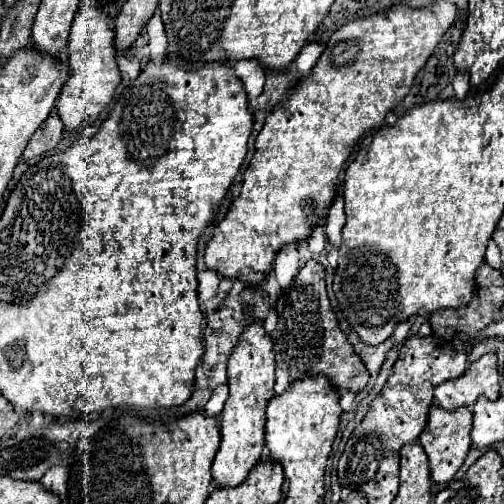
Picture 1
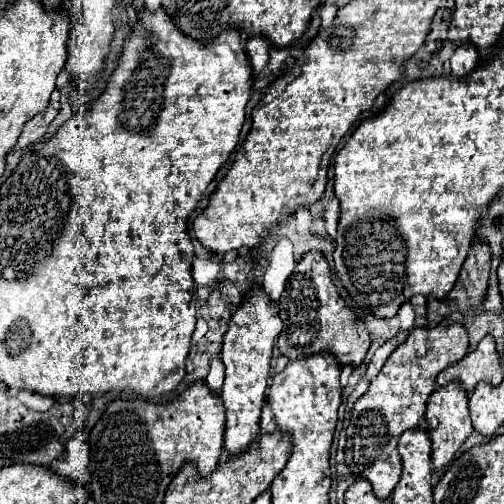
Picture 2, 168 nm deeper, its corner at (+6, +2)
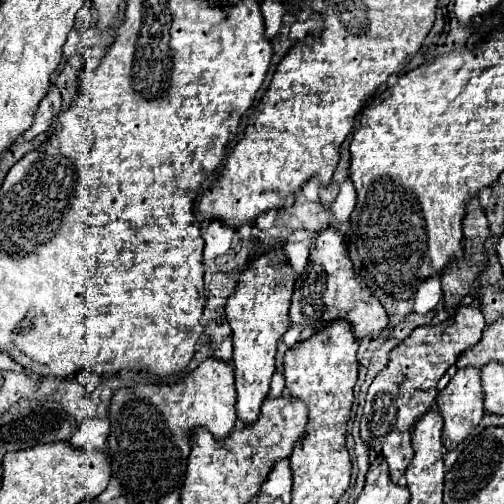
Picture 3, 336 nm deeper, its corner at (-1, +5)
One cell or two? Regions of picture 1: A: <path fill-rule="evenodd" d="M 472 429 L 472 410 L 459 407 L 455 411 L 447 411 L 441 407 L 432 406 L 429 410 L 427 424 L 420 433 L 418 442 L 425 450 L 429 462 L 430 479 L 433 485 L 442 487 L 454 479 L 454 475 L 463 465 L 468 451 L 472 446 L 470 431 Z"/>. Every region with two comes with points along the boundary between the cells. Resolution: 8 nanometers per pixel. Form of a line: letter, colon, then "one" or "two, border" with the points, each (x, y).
A: one

